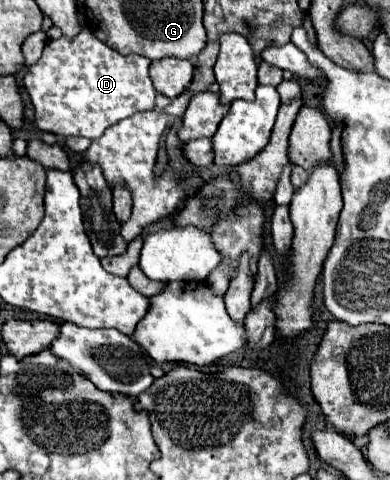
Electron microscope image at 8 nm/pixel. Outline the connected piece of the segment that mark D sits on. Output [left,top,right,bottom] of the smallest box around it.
[24,30,156,140]

